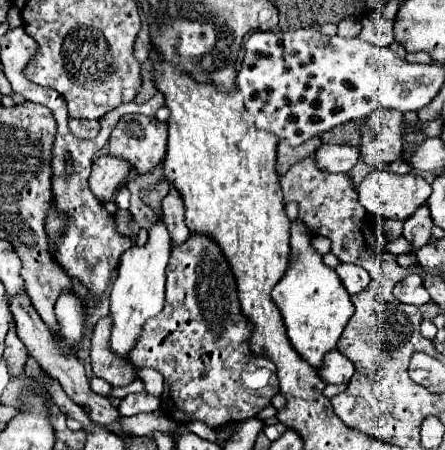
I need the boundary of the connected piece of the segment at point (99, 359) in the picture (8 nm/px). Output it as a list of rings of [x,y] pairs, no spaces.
[[[106,315],[94,325],[92,345],[90,345],[92,371],[96,377],[106,379],[112,387],[124,387],[140,379],[138,369],[130,363],[130,359],[116,357],[116,353],[112,353],[108,345],[110,333],[112,333],[112,317]]]

